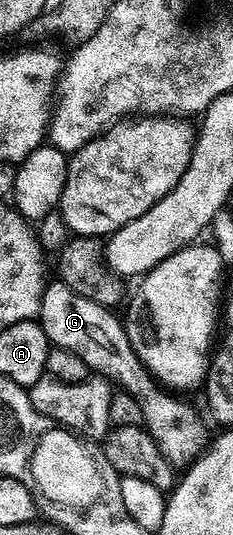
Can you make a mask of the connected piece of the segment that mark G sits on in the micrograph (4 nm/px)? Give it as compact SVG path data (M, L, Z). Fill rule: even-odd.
M55 280L48 283L46 290L43 292L42 304L39 307L37 318L42 329L45 330L47 340L54 347L72 351L73 354L76 354L77 357L85 362L88 371L102 379L108 380L122 391L130 394L131 398L136 399L141 409L143 426L153 440L157 442L162 456L169 461L173 468L177 470L186 469L199 458L204 448L208 445L209 435L207 436L207 428L191 405L176 400L173 397L176 395L165 391L148 371L147 367L140 362L132 348L132 343L129 342L126 325L115 314L112 309L104 307L103 304L95 303L92 299L87 299L83 295L77 295L63 281Z

